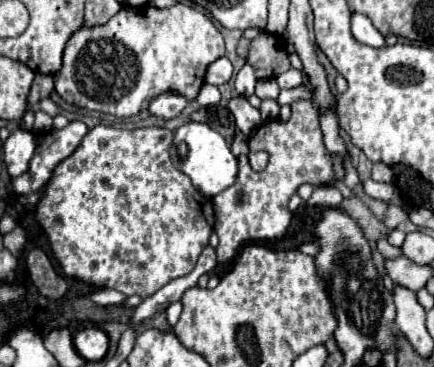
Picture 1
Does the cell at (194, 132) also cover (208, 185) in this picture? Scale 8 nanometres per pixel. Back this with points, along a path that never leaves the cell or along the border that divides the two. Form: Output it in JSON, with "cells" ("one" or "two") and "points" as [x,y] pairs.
{"cells":"one","points":[[205,159]]}

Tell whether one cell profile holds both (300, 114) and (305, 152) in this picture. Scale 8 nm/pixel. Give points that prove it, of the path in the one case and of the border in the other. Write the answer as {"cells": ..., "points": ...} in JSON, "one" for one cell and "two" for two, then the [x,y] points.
{"cells":"one","points":[[304,148]]}

